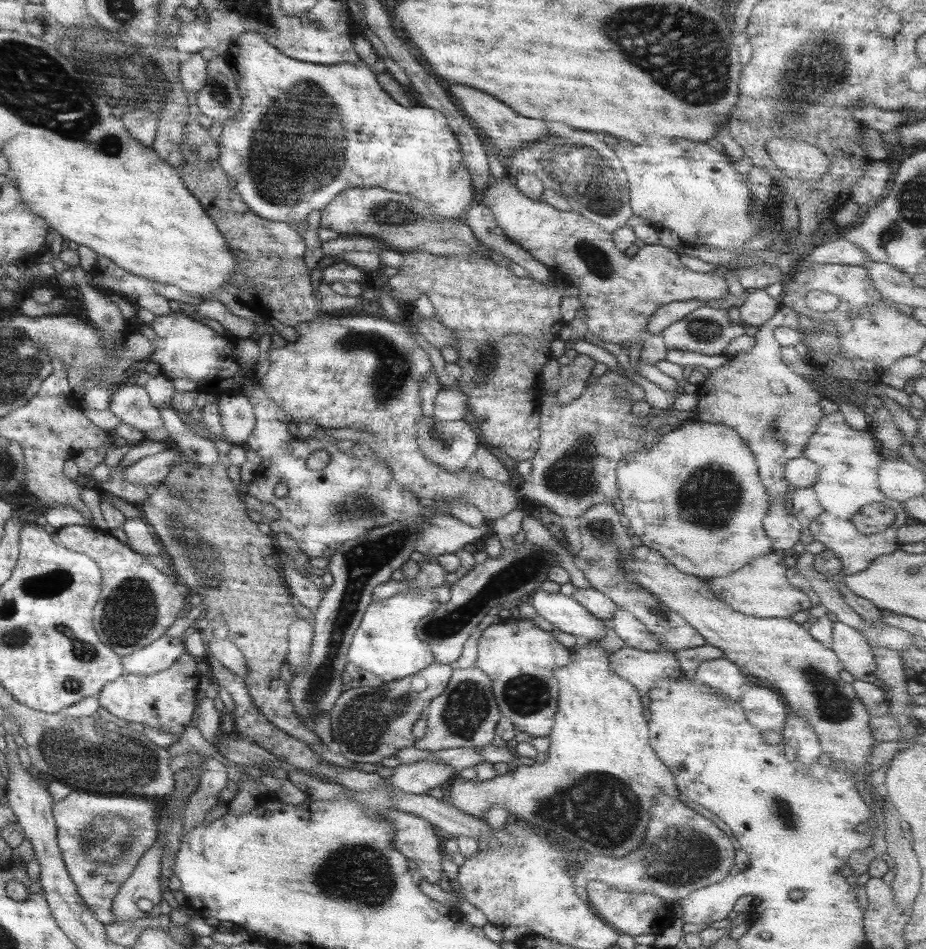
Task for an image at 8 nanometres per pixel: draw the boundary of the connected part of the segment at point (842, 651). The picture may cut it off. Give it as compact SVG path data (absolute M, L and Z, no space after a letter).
M837 621L833 624L831 649L836 653L843 670L855 680L876 682L876 662L873 648L865 636L853 626Z

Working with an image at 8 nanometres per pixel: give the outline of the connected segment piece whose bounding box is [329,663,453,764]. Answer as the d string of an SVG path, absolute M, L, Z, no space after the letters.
M433 663L425 670L385 682L378 688L358 686L342 691L329 710L333 747L344 758L362 764L377 764L382 758L392 758L398 750L410 748L417 739L412 734L412 725L424 716L425 708L449 683L452 668Z

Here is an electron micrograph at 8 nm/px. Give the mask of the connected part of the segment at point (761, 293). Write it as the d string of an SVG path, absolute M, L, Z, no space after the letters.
M765 289L749 291L746 300L739 306L740 323L754 327L763 326L767 320L776 314L779 307L779 299L770 297Z

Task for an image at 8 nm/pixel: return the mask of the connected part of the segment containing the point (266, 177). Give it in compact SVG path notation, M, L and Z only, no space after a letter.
M254 32L245 33L236 38L230 44L227 53L224 54L224 61L235 72L236 87L240 97L242 97L242 106L240 106L240 112L234 118L230 118L228 122L223 124L218 142L218 162L222 171L226 173L228 179L235 186L236 193L240 195L240 198L254 214L272 222L287 222L292 228L303 234L308 227L306 216L310 212L313 210L321 211L336 194L344 192L348 188L358 188L360 186L360 188L380 188L388 190L388 192L407 194L412 198L418 199L421 203L427 204L433 210L436 218L465 220L467 211L476 201L476 194L474 193L474 187L472 187L471 175L463 165L460 143L453 130L450 130L448 120L438 110L433 110L423 105L404 107L396 103L380 87L378 79L376 79L376 76L364 61L361 60L356 62L356 64L344 62L344 64L332 66L301 62L280 53L266 39L262 38L262 35Z

